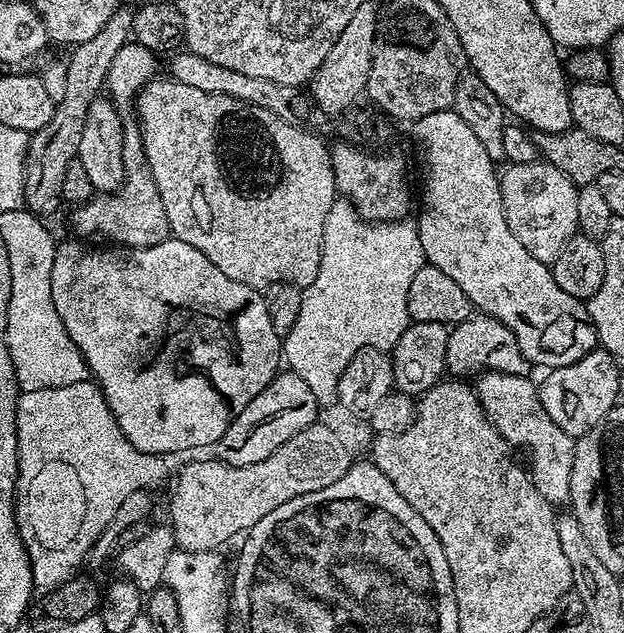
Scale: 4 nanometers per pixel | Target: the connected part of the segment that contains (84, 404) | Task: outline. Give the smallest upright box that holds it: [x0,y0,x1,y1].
[17,380,169,598]

